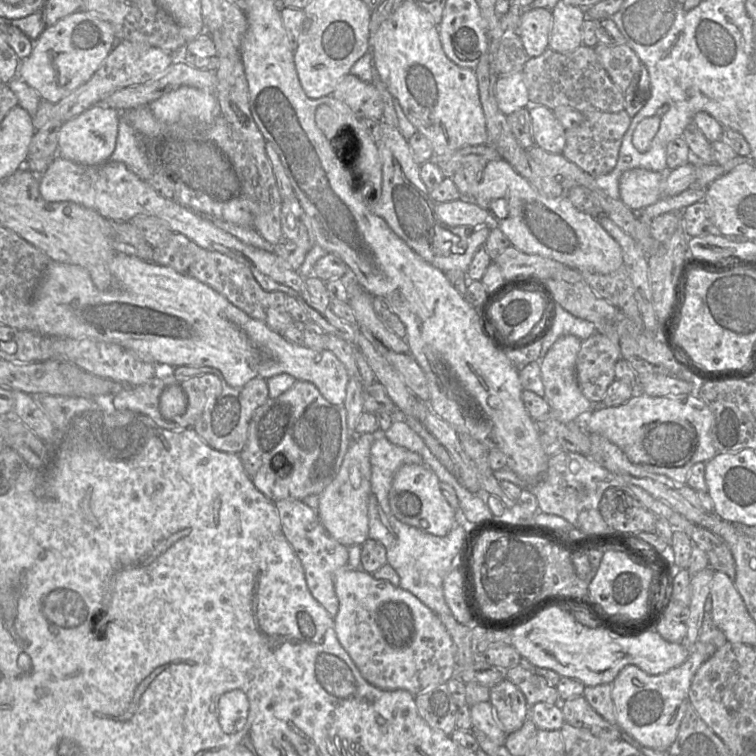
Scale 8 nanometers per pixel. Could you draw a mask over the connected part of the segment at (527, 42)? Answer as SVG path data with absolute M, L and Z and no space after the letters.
M524 9L520 15L517 34L529 58L540 56L549 48L549 35L553 26L550 9Z

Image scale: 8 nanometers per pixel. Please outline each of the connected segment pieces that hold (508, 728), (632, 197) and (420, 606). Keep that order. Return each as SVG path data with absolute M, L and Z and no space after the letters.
M504 679L491 687L489 692L489 703L493 706L496 718L506 734L520 730L529 718L530 712L520 689Z
M644 168L623 172L619 178L619 199L633 211L646 207L664 198L665 173Z
M348 566L335 571L334 587L339 600L339 610L334 617L337 638L370 684L383 690L405 690L417 695L456 676L456 646L450 634L439 615L412 593Z

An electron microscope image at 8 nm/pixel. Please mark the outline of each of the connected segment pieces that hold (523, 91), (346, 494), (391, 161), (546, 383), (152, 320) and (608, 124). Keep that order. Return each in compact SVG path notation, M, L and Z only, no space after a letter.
M522 71L497 79L494 94L498 108L506 116L516 110L532 106Z
M355 434L336 477L317 496L316 511L322 525L335 540L348 547L362 545L369 539L370 448L380 434Z
M381 123L382 137L377 143L382 161L381 194L374 211L382 216L391 230L425 261L443 271L466 274L475 253L483 248L489 226L446 226L435 215L436 202L420 177L420 164L399 128Z
M573 335L559 338L540 362L541 378L545 394L543 398L549 404L550 418L561 423L576 421L580 416L594 410L594 404L581 392L576 376L576 360L582 340Z
M116 252L109 263L109 270L122 284L120 290L101 291L85 268L51 261L31 302L32 330L46 337L89 338L116 344L138 359L156 365L157 374L178 366L216 368L231 387L241 387L254 378L268 379L282 373L290 374L296 380L314 384L331 404L343 405L351 374L332 352L313 350L287 341L207 284L171 267Z
M596 110L584 113L584 120L578 127L566 130L562 155L593 177L608 174L616 168L622 139L631 121L631 115L625 111L611 113Z

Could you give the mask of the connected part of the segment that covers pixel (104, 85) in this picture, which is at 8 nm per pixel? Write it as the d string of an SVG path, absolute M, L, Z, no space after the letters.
M121 40L112 48L97 71L83 85L58 102L41 101L33 117L34 130L43 126L60 127L92 106L102 103L109 95L122 88L144 84L163 74L172 65L172 55L146 44Z

